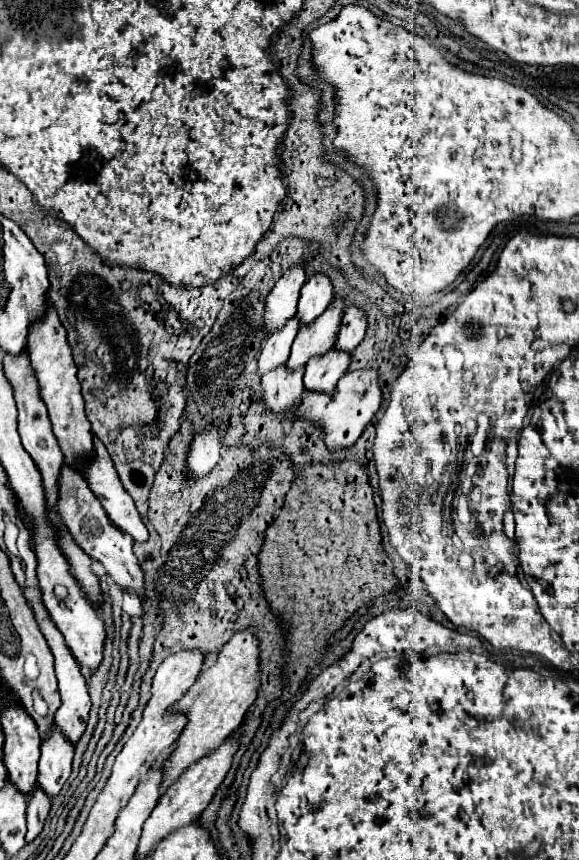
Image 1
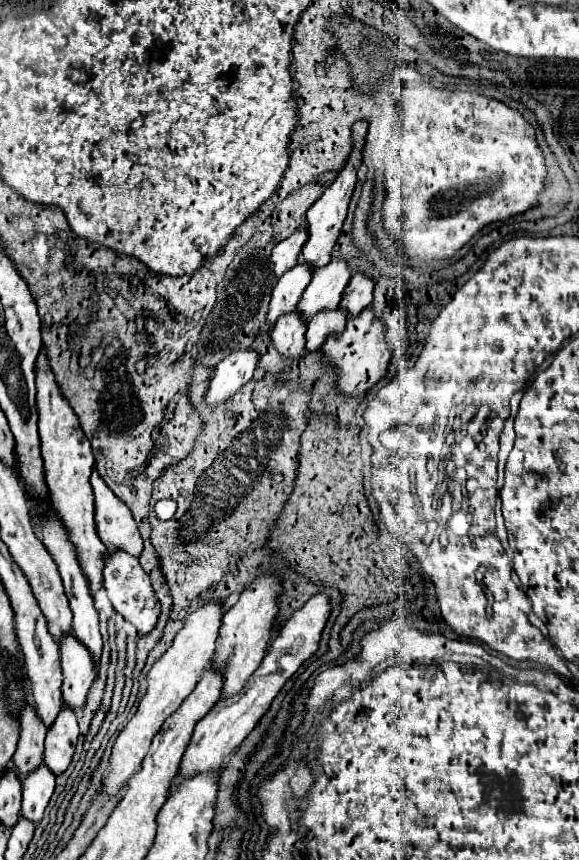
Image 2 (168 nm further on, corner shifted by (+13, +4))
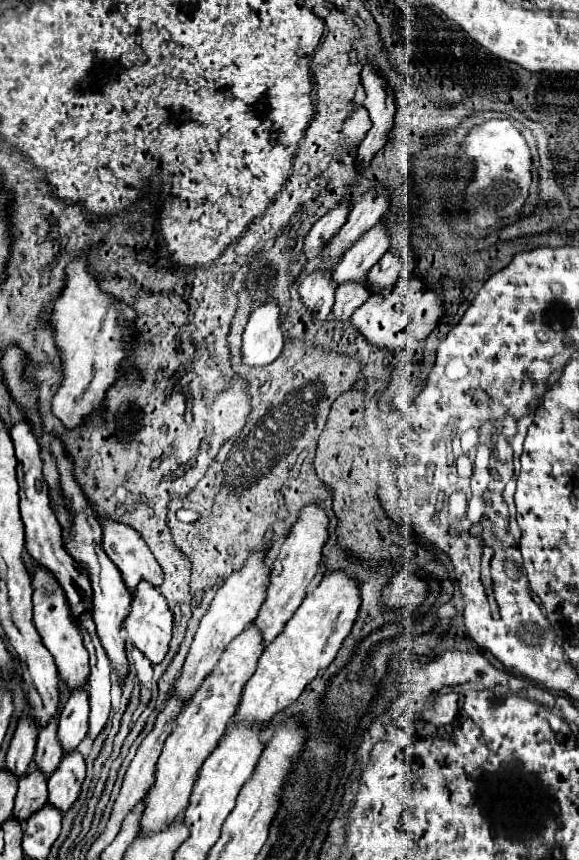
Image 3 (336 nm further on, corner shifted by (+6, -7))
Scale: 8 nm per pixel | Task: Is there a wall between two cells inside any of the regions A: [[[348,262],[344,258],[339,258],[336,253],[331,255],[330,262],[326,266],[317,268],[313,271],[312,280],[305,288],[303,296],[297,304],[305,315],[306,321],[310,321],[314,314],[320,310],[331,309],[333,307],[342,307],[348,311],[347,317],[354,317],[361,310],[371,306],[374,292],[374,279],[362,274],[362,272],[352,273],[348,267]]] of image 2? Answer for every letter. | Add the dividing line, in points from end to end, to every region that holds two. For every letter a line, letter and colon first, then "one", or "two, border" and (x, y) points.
A: two, border (353, 274), (342, 291), (339, 306)

